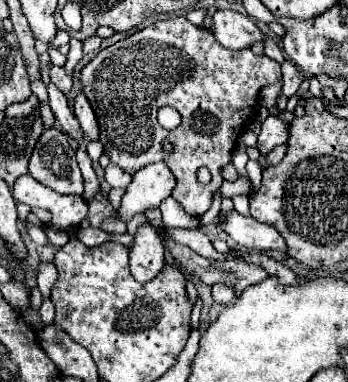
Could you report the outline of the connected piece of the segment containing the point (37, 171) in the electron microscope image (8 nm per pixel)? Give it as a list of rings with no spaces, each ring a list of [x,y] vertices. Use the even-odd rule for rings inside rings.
[[[56,127],[46,129],[40,135],[40,141],[36,143],[36,149],[30,157],[28,171],[36,181],[40,181],[42,185],[46,185],[48,189],[52,189],[60,195],[82,195],[82,191],[84,191],[84,179],[82,179],[82,173],[76,163],[76,153],[70,147],[70,143],[66,141],[64,133],[60,133]]]

